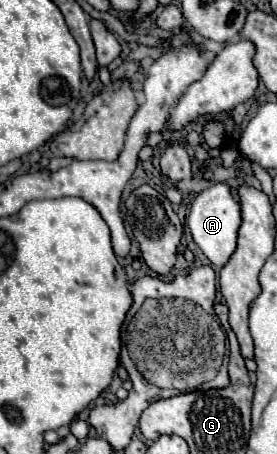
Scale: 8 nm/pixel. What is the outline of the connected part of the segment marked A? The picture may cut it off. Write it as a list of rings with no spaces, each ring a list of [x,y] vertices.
[[[217,182],[217,184],[211,184],[209,188],[205,188],[203,192],[199,192],[197,198],[193,200],[193,204],[189,206],[187,226],[191,230],[195,244],[211,260],[211,264],[223,268],[229,262],[229,256],[233,256],[233,252],[237,248],[237,232],[241,226],[241,204],[239,204],[233,188],[225,182]]]

